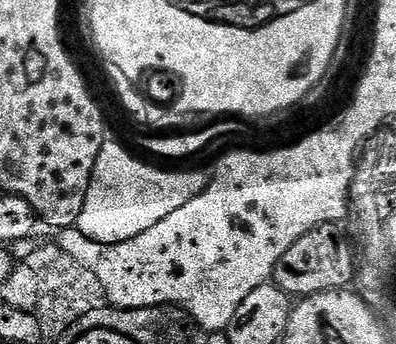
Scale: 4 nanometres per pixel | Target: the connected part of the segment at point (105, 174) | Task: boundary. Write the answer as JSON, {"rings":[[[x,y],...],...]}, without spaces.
{"rings":[[[120,142],[104,143],[84,195],[84,205],[78,213],[80,232],[94,242],[117,244],[138,238],[138,234],[150,230],[150,226],[158,226],[162,218],[186,206],[190,198],[194,198],[207,186],[203,175],[172,176],[140,167],[140,164],[124,156],[122,147]]]}

